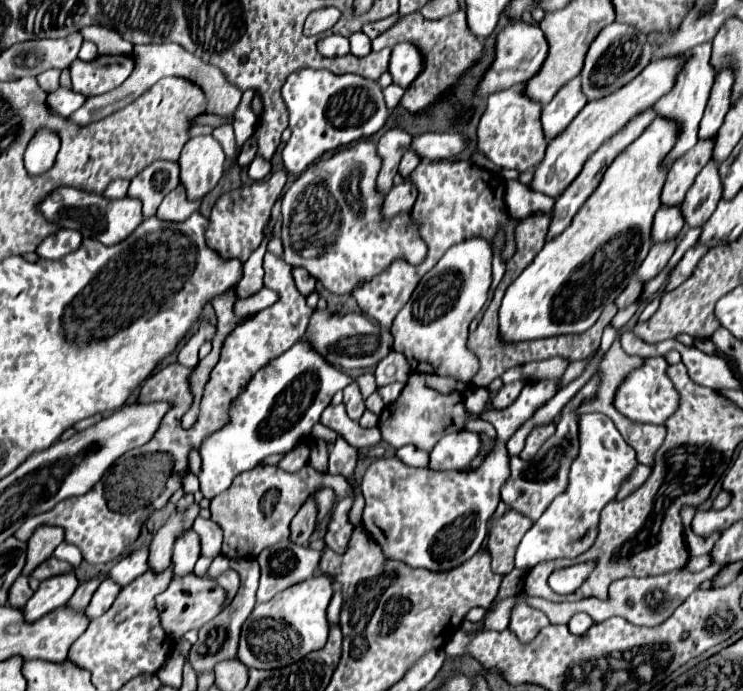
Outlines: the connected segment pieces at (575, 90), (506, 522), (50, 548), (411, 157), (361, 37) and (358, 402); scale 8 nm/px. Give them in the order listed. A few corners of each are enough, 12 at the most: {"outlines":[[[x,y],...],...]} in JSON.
{"outlines":[[[573,77],[543,107],[545,137],[563,131],[585,107],[581,79]],[[517,511],[489,521],[491,569],[514,568],[517,543],[533,521]],[[41,525],[27,541],[29,575],[63,541],[61,527]],[[407,151],[401,159],[399,175],[409,177],[419,163],[415,151]],[[363,31],[349,37],[351,55],[365,57],[371,53],[371,41]],[[355,383],[343,389],[347,415],[359,421],[365,403]]]}

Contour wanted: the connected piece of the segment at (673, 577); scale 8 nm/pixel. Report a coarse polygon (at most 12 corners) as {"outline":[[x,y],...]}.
{"outline":[[675,569],[609,585],[607,599],[553,603],[527,597],[553,625],[585,611],[657,627],[719,571]]}

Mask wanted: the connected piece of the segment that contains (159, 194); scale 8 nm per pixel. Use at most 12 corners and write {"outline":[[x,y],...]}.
{"outline":[[151,163],[131,179],[129,197],[153,217],[179,185],[177,163]]}

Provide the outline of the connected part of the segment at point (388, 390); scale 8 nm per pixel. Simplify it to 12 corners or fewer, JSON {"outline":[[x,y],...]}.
{"outline":[[401,383],[379,387],[383,403],[389,405],[399,397]]}

